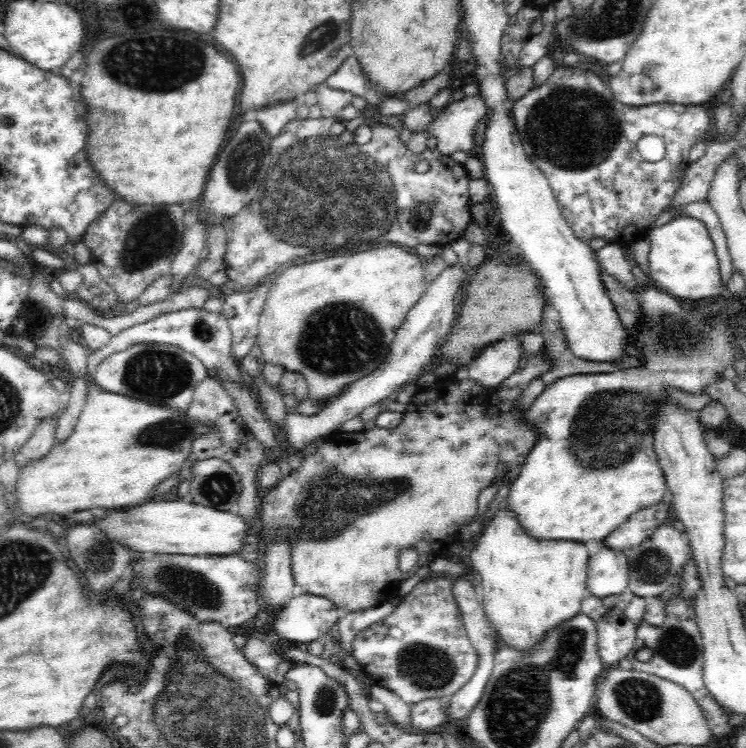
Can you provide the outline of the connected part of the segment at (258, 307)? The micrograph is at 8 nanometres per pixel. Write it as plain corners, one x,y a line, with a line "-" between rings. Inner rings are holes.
275,279
254,290
225,292
223,313
231,331
231,352
236,362
248,357
257,344
259,318

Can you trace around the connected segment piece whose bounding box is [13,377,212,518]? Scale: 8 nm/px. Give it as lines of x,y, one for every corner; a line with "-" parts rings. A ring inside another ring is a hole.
93,377
87,378
87,388
85,406
74,432
62,444
54,445
46,458
30,462
26,469
19,472
17,490
13,493
19,498
23,513
30,514
34,518
44,512
67,516
78,510
94,508
94,511
98,512
145,503
150,499
148,492
151,492
154,486
158,486
168,476
180,472
186,464
190,466
193,463
194,440
212,432
210,423
192,419
188,417
186,411
107,392
94,381

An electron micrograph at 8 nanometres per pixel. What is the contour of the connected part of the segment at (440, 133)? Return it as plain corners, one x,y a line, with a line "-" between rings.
480,95
464,97
436,111
435,117
431,121
428,121
422,133
424,133
426,139
433,138
436,140
435,148
444,157
451,157
454,152
467,152
472,156
472,152
474,152
474,145
472,143
472,136
475,133
474,127
478,120
485,116
485,112
486,107

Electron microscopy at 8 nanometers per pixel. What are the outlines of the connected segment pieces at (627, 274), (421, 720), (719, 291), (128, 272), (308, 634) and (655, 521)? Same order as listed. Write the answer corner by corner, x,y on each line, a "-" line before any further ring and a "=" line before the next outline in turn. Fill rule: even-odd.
606,243
601,248
594,249
592,254
600,266
606,269
608,274
614,275
622,285
633,290
636,282
634,277
632,277
632,271
628,261
623,257
623,250
619,244
=
443,697
422,699
412,705
412,725
419,732
431,732
438,726
448,723
448,702
=
676,213
664,226
650,230
648,253
649,280
656,288
686,301
711,300
725,295
728,290
722,283
719,258
715,253
713,232
706,225
684,213
=
116,199
108,210
102,212
88,226
81,241
92,253
91,264
98,269
104,284
115,292
117,302
122,302
122,304
134,302
148,288
149,284
169,274
172,259
181,247
185,226
182,223
184,213
178,204
158,204
158,206
132,208
129,204
126,206
122,200
=
321,596
292,597
274,616
271,626
288,643
304,647
336,629
341,610
=
660,502
635,512
603,540
605,548
622,552
642,544
642,541
660,524
671,521
672,510

